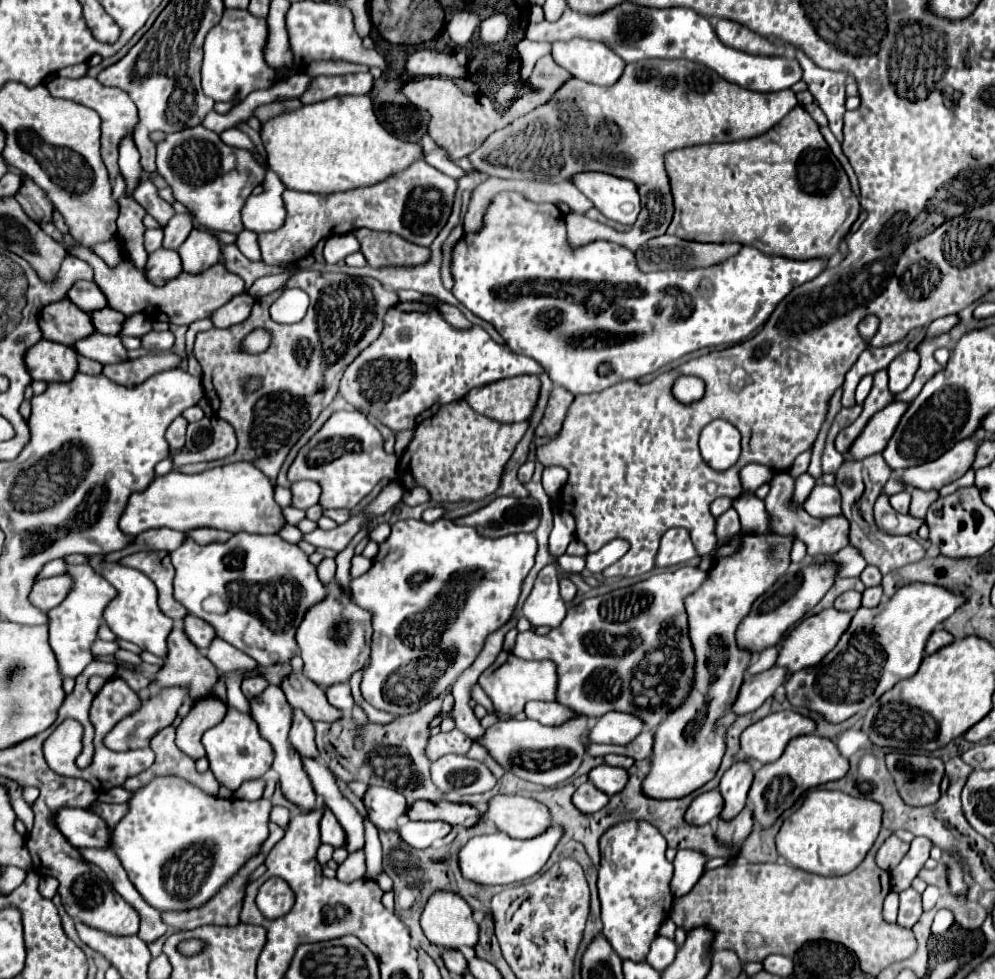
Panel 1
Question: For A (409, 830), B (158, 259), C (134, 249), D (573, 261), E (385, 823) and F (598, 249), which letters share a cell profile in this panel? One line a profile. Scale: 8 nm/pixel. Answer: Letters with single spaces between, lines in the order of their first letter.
A
B
C
D F
E

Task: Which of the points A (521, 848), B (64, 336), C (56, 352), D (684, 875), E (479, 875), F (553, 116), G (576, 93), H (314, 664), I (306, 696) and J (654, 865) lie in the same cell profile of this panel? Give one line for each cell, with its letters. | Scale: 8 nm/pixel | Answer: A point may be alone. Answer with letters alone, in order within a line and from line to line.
A E
B
C
D
F G
H
I
J

